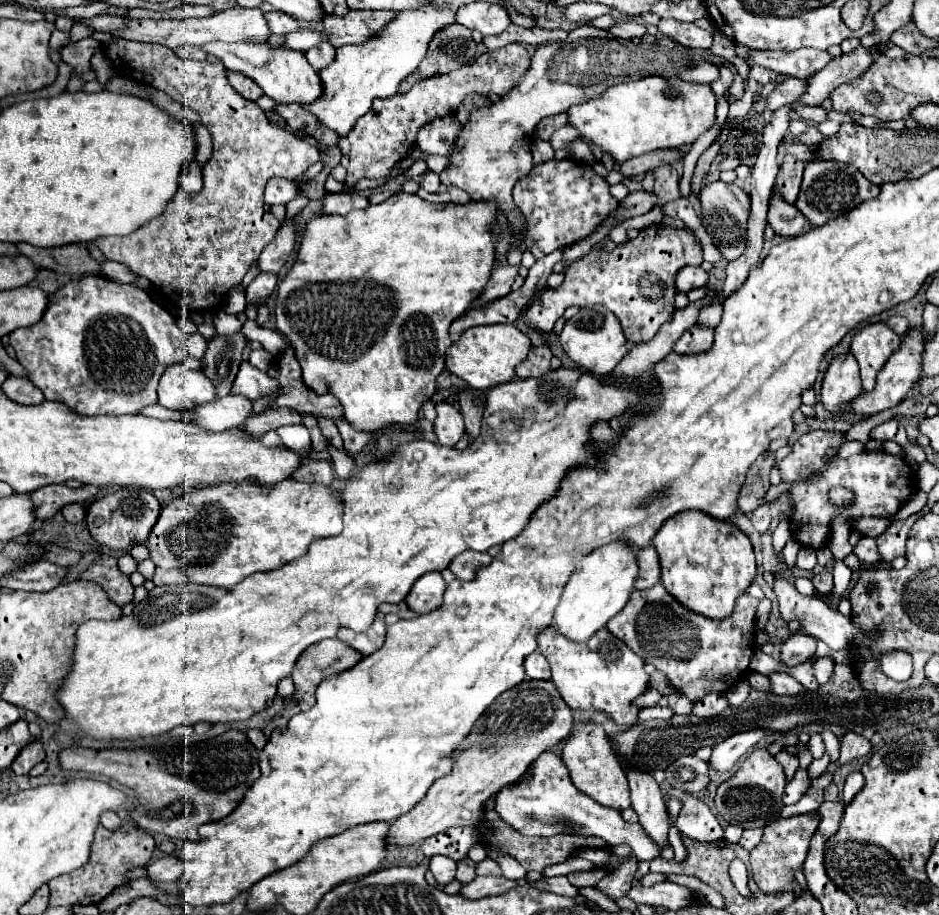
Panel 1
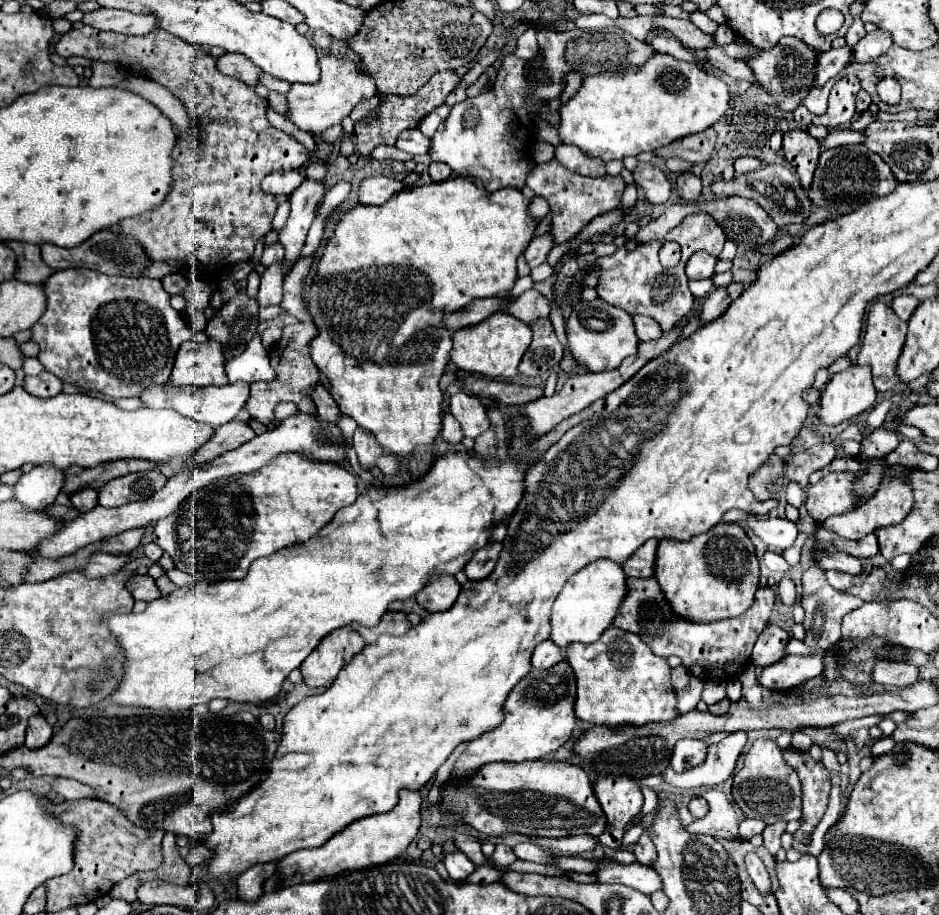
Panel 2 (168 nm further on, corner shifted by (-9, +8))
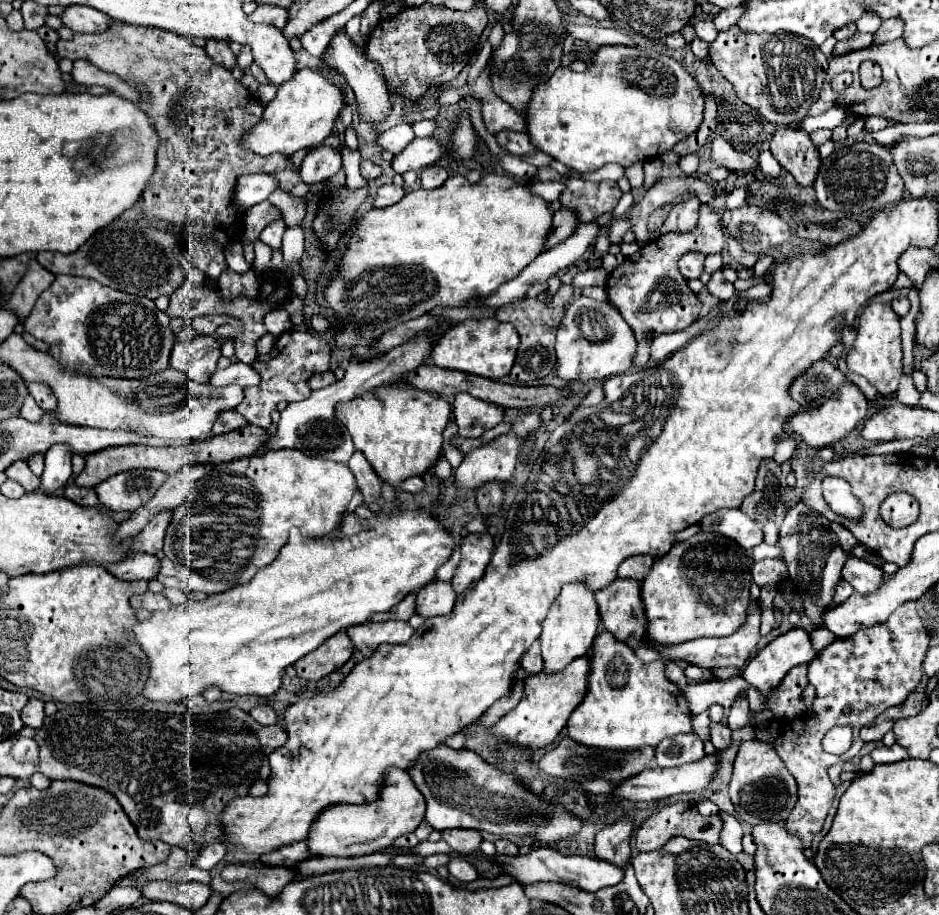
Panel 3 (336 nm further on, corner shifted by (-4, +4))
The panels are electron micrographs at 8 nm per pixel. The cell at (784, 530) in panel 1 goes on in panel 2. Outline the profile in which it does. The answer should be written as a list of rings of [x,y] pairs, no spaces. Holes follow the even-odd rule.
[[[789,481],[789,485],[787,485],[787,501],[791,505],[795,505],[795,507],[799,507],[805,501],[805,491],[803,491],[803,487],[799,483]]]

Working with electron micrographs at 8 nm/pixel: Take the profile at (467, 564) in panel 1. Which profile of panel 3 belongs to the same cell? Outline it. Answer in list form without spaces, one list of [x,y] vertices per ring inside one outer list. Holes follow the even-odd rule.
[[[490,533],[468,535],[462,539],[460,551],[462,551],[462,559],[454,579],[450,581],[456,593],[466,591],[468,587],[472,587],[482,579],[482,573],[490,563],[490,557],[494,551],[494,537]]]

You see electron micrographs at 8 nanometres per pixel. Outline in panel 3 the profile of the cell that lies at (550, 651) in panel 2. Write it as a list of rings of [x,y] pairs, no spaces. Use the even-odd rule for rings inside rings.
[[[534,641],[534,645],[524,653],[524,657],[522,657],[522,669],[526,673],[530,673],[530,675],[534,675],[534,673],[538,673],[538,671],[544,669],[544,659],[540,655],[538,641]]]

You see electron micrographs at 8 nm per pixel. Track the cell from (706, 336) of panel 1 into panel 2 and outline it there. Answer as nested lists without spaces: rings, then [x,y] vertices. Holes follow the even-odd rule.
[[[717,287],[711,291],[711,295],[707,297],[707,301],[703,303],[703,313],[701,313],[701,321],[709,323],[717,317],[721,317],[725,313],[725,309],[731,305],[731,297],[727,293],[727,287]]]

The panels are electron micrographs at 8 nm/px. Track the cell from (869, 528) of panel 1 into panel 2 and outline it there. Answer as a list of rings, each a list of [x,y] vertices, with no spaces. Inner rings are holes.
[[[893,465],[889,469],[889,473],[883,477],[879,491],[875,493],[875,497],[871,501],[867,501],[865,505],[859,505],[859,509],[851,511],[851,513],[829,517],[825,521],[825,527],[847,539],[863,539],[867,533],[873,533],[877,527],[897,525],[899,521],[903,521],[907,517],[907,513],[911,513],[911,509],[913,509],[913,489],[907,483],[903,483],[899,477],[895,477],[901,473],[901,469],[905,469],[905,467]]]

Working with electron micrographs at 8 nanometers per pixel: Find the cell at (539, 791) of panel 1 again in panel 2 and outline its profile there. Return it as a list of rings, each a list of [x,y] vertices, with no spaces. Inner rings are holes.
[[[521,761],[521,763],[487,763],[479,767],[471,777],[451,775],[441,785],[441,811],[449,811],[455,821],[463,821],[477,829],[483,837],[501,837],[505,833],[519,833],[525,837],[571,837],[571,835],[593,835],[605,831],[607,819],[593,793],[593,785],[587,773],[579,765],[561,761]]]

